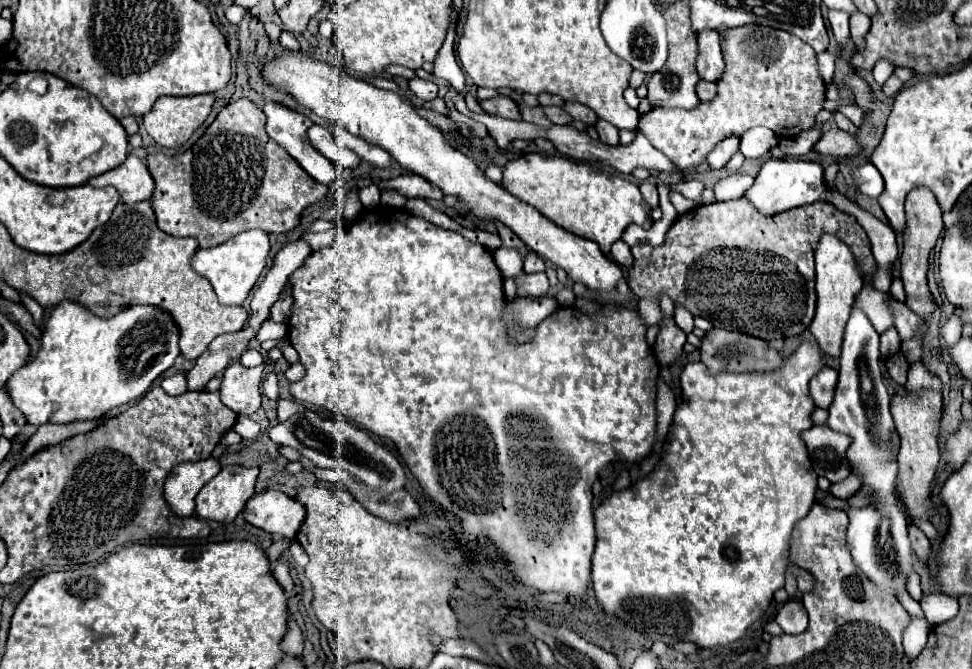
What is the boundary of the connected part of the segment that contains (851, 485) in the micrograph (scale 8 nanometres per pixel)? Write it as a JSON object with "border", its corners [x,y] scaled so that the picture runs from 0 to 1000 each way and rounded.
{"border":[[[874,709],[874,712],[872,712],[870,717],[866,717],[864,723],[858,723],[858,726],[854,729],[854,735],[856,735],[856,741],[860,741],[860,744],[872,747],[872,744],[877,744],[877,741],[885,732],[885,726],[887,726],[887,714],[881,712],[881,709]]]}

